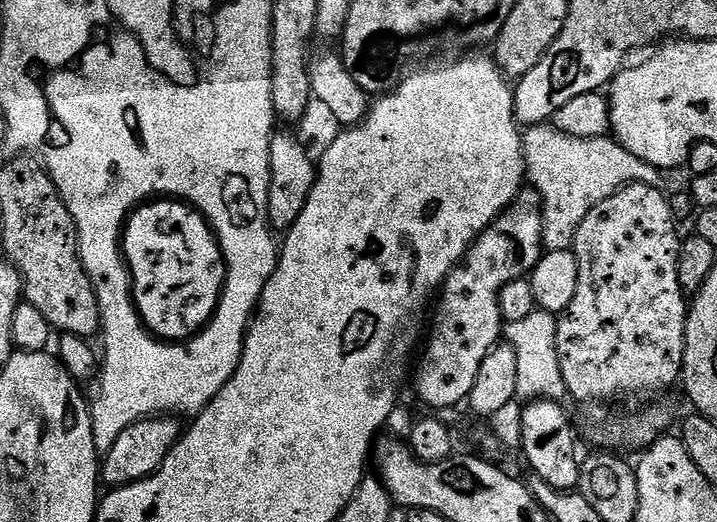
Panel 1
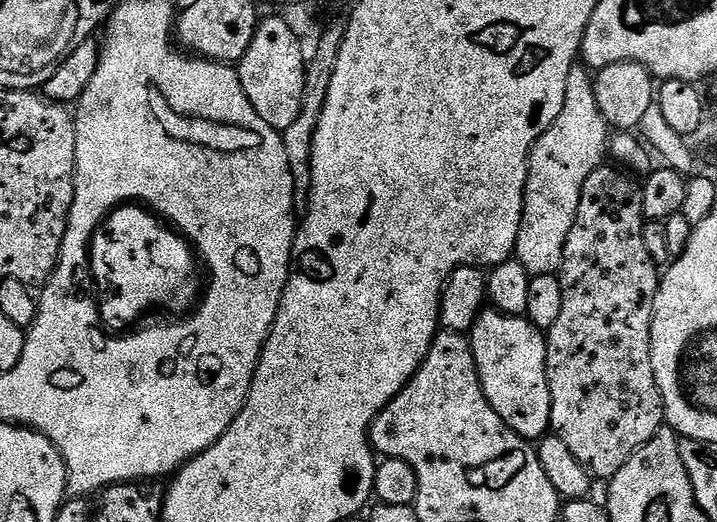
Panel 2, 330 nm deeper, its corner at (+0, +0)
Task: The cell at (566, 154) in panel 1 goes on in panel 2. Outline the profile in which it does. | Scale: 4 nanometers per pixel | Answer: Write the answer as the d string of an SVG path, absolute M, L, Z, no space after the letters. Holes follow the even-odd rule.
M580 66L572 73L572 77L568 79L566 86L566 102L562 106L562 114L558 114L558 118L554 122L554 126L550 126L550 130L546 130L546 134L542 134L542 138L538 138L538 142L532 146L532 153L528 159L528 177L526 178L526 190L524 191L524 209L522 210L522 226L518 230L518 242L514 253L515 259L522 262L522 266L526 266L526 270L532 277L534 276L554 276L557 275L564 261L564 251L566 250L566 238L570 238L570 230L574 226L574 218L578 214L578 202L582 198L582 186L586 186L586 178L590 178L590 174L594 174L594 170L605 167L606 161L610 156L610 129L606 118L602 116L602 110L598 108L598 98L596 97L596 85L594 76L587 67Z

